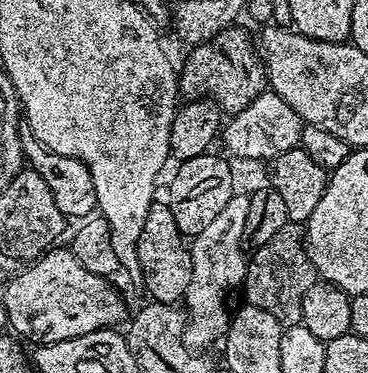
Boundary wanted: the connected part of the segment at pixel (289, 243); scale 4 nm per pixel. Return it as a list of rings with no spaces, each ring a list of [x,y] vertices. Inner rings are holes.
[[[289,222],[270,238],[260,248],[251,253],[248,261],[248,273],[244,279],[242,296],[245,301],[258,310],[266,310],[273,318],[278,318],[281,326],[291,326],[299,324],[302,321],[302,298],[306,298],[306,292],[284,292],[284,284],[288,286],[290,274],[302,272],[308,276],[309,286],[314,286],[318,282],[318,273],[316,267],[312,264],[312,259],[308,257],[306,242],[306,232],[299,224]],[[292,246],[296,246],[292,248]]]

